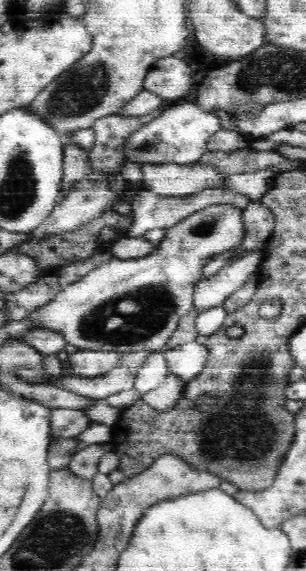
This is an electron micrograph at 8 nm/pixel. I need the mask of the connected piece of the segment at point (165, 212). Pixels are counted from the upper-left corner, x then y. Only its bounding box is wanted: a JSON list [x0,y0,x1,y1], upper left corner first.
[127,187,250,238]

